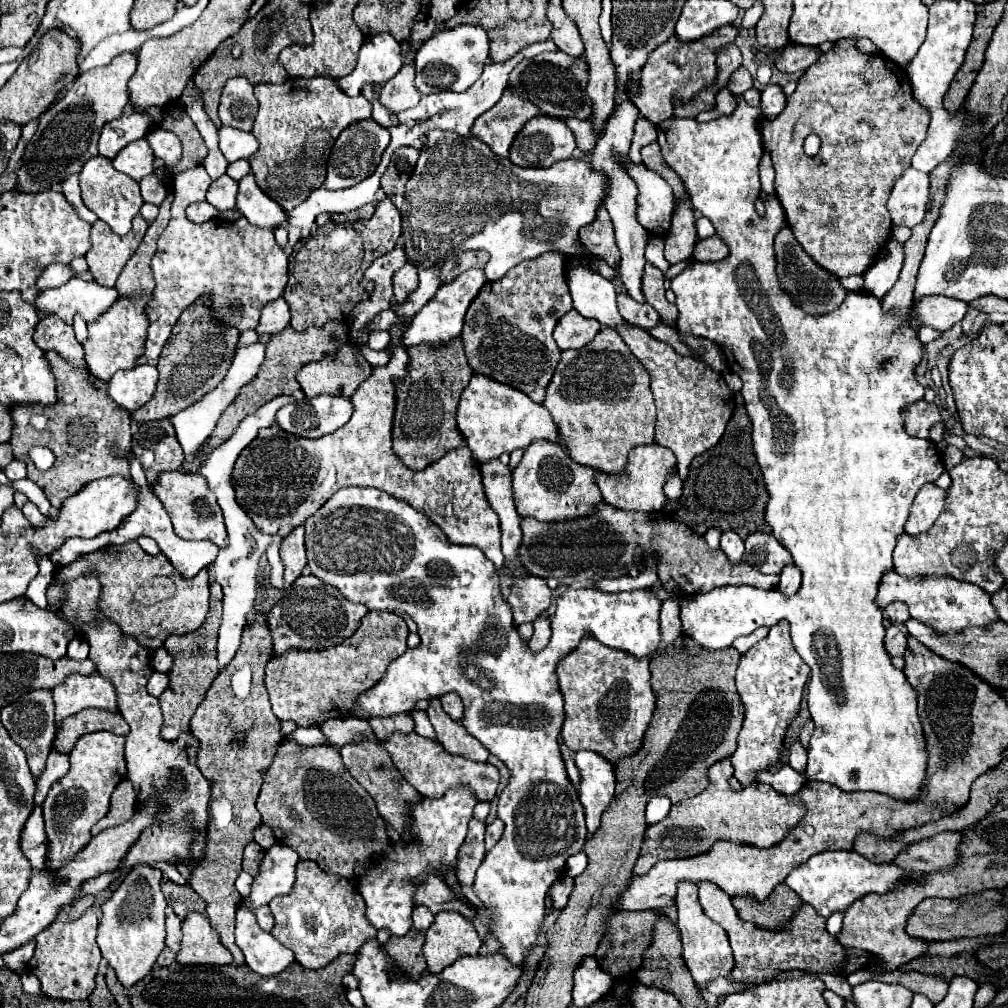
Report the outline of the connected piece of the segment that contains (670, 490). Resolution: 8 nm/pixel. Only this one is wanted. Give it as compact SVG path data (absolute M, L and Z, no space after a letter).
M674 469L674 473L672 471L668 473L668 479L664 483L664 493L666 493L668 503L680 499L680 495L682 495L682 479L680 479L680 475L678 475L676 469Z

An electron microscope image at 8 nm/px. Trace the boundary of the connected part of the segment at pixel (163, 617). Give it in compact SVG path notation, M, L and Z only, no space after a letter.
M136 541L124 545L108 545L92 555L82 555L74 563L62 567L56 573L56 585L48 587L48 603L54 613L60 613L62 603L62 585L76 575L86 571L96 571L102 585L104 595L100 597L100 607L106 617L118 621L124 633L134 635L142 645L150 649L158 649L170 635L184 635L200 627L200 623L208 615L208 569L202 569L196 577L182 577L164 553L156 557L142 551Z

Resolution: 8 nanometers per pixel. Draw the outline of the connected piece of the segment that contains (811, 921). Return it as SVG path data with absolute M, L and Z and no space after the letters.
M709 881L698 884L699 901L702 909L712 921L716 921L730 937L732 953L736 959L736 967L732 969L732 979L746 981L748 985L758 985L768 981L780 969L804 969L810 973L836 973L840 963L844 961L844 947L838 943L834 935L826 931L826 919L810 909L810 905L802 905L794 919L780 931L766 931L752 923L744 923L732 903L730 897L719 887Z

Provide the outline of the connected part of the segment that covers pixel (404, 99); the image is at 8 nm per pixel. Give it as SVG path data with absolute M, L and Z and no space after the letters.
M412 57L388 83L384 83L378 99L394 115L418 105L420 95L414 87L414 59Z

